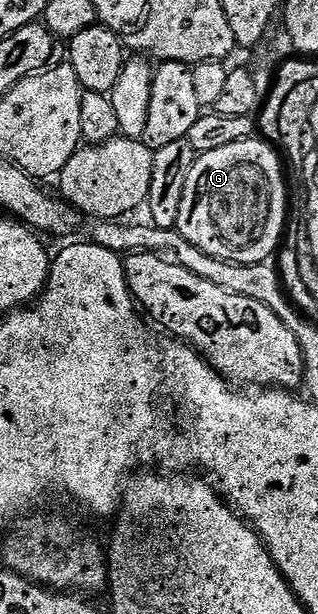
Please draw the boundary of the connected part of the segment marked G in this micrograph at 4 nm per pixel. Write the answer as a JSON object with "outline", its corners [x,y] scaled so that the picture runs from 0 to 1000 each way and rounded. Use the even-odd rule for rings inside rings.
{"outline":[[[824,223],[755,226],[736,235],[626,251],[604,282],[591,282],[591,301],[579,301],[553,375],[604,401],[667,420],[739,430],[833,430],[849,422],[846,415],[858,417],[877,407],[906,370],[899,292],[887,287],[887,265],[871,251],[877,248]]]}

